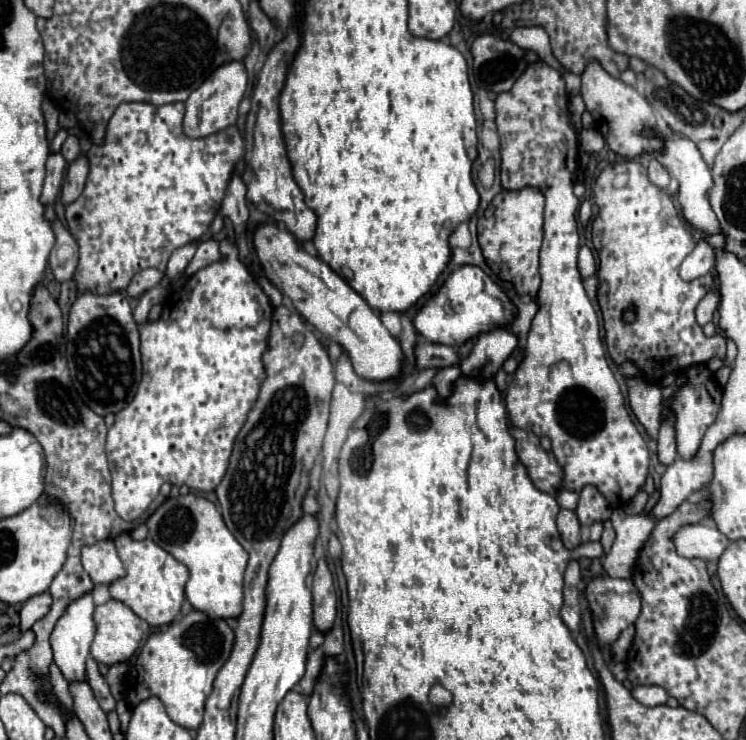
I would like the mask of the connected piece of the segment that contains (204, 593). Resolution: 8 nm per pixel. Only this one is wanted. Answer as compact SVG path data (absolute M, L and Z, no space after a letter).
M196 494L168 498L146 522L150 538L172 554L190 572L186 582L188 602L212 618L238 618L242 612L242 582L248 564L248 552L226 528L218 508Z

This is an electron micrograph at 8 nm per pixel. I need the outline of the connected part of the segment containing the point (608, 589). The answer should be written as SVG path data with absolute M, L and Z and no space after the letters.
M592 578L586 584L586 598L594 616L594 630L596 630L596 638L598 644L602 648L608 648L618 636L620 632L634 624L640 616L640 594L634 586L632 580L620 580L620 578Z

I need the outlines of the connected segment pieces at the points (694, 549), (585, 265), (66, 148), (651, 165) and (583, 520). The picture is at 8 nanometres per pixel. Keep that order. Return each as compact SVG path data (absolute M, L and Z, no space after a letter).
M702 522L680 528L674 536L674 544L678 554L684 558L718 560L730 544L730 540L714 524Z
M582 246L580 254L578 254L578 270L580 270L582 278L588 278L588 276L592 276L596 272L594 256L592 256L590 248L586 248L586 246Z
M68 136L66 142L62 144L62 156L66 158L66 162L74 162L78 156L80 156L80 144L78 144L78 138L76 136Z
M652 158L652 160L648 162L648 178L650 178L650 182L656 184L658 188L666 188L668 182L670 182L668 170L666 170L656 158Z
M584 486L580 492L578 508L576 508L580 524L594 524L594 522L604 522L610 518L610 504L608 500L598 492L596 486Z

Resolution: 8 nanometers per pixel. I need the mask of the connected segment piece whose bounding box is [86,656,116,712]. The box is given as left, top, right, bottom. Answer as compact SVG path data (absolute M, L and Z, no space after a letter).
M90 656L88 662L86 662L86 682L90 684L90 688L92 688L98 704L100 704L100 708L102 708L104 712L114 710L114 704L116 704L116 702L114 702L114 696L112 696L112 692L110 692L110 686L108 686L108 682L106 682L106 678L100 674L98 662L96 662L92 656Z

